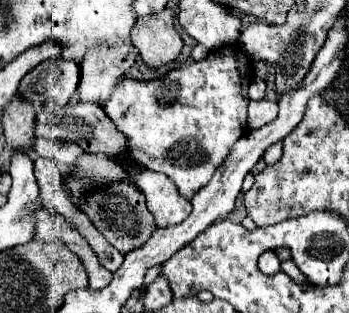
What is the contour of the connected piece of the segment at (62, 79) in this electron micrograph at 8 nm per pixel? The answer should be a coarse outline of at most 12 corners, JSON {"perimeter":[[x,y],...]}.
{"perimeter":[[49,58],[27,72],[17,94],[35,108],[67,104],[79,64]]}

